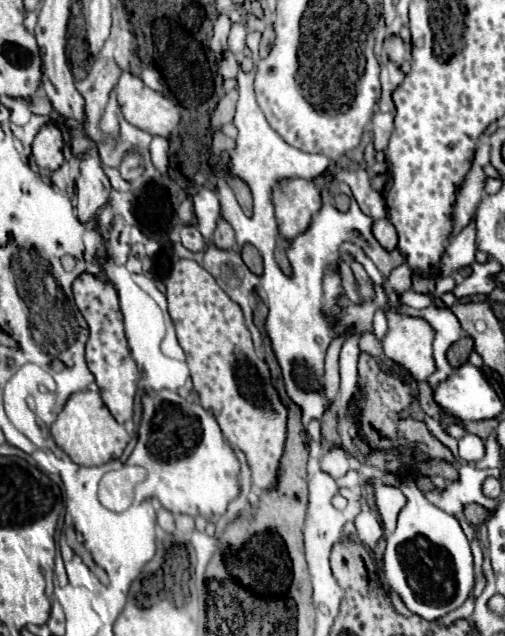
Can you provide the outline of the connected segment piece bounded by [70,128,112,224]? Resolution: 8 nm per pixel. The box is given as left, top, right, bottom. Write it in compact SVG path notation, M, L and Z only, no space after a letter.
M82 128L72 136L72 150L80 156L80 176L76 180L76 196L78 196L78 220L82 224L90 220L98 220L100 208L104 208L110 200L110 182L102 172L102 162L96 152L96 142L90 142Z

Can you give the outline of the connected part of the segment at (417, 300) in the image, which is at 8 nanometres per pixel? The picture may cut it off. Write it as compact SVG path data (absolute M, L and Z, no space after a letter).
M410 290L410 292L402 294L402 302L410 308L426 308L430 304L430 296L424 296L424 294L418 294L418 292Z

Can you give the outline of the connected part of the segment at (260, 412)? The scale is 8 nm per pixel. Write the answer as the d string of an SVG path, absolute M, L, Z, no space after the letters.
M178 260L174 264L170 278L166 280L166 298L168 298L168 314L174 322L178 342L190 366L190 376L194 382L194 390L198 392L198 402L202 404L202 408L214 414L224 432L224 438L246 454L254 484L260 490L270 490L276 484L278 462L284 452L286 406L282 404L278 392L270 384L270 370L266 362L260 360L260 356L252 346L252 338L244 324L240 306L232 302L224 294L224 290L216 284L216 280L194 260Z

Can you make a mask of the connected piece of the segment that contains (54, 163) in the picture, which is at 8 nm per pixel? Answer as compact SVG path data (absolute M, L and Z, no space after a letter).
M48 120L34 138L32 154L42 170L56 170L64 162L64 138L54 120Z

